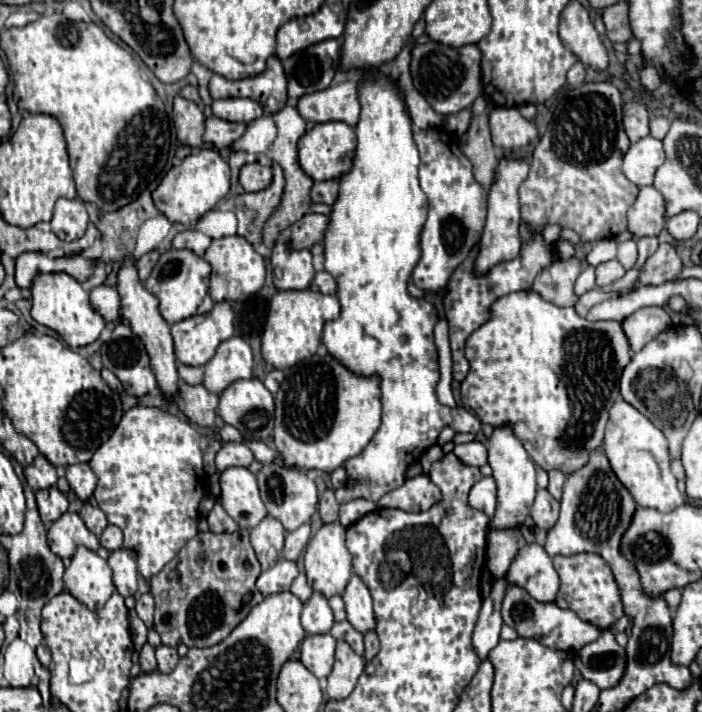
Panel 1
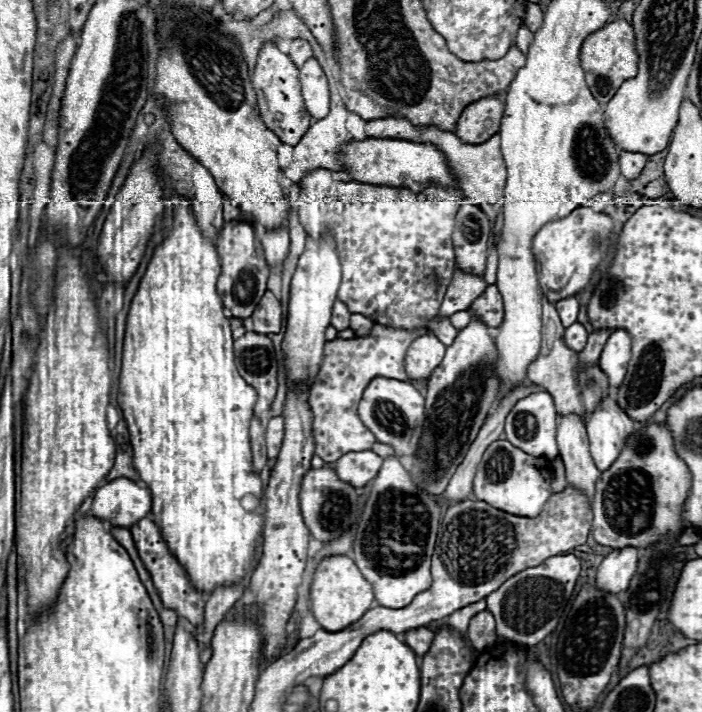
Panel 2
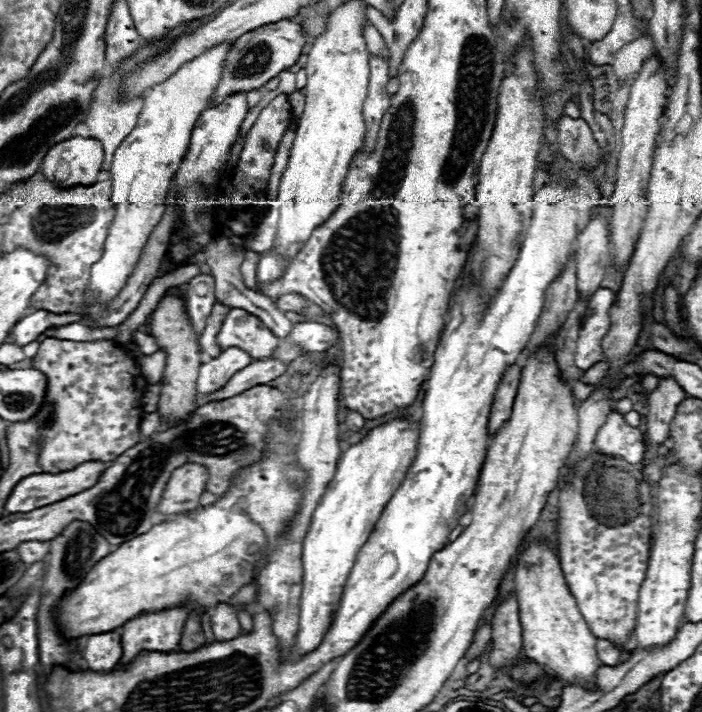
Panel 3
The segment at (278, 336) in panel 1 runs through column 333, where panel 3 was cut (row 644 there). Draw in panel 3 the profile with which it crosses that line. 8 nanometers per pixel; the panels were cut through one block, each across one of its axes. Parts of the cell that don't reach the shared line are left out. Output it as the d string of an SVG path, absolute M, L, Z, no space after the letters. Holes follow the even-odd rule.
M394 418L392 422L380 424L374 430L370 430L358 444L350 446L338 460L338 468L334 478L328 482L326 492L322 496L322 502L314 508L310 518L310 528L302 542L302 594L300 594L300 616L298 616L298 634L296 634L296 654L304 656L320 646L320 640L332 626L332 620L336 616L336 610L342 600L342 592L346 586L346 580L350 576L350 570L356 562L356 556L360 548L366 544L378 516L382 514L384 506L404 480L404 474L412 462L412 454L416 454L416 434L418 428L410 428L406 418Z

